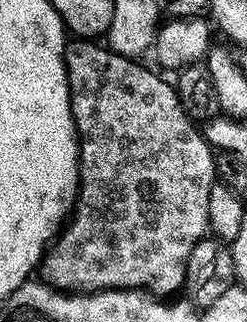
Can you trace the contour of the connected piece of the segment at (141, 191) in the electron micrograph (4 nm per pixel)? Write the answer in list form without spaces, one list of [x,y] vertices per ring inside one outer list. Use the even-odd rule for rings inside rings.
[[[74,44],[66,50],[66,72],[70,75],[70,105],[74,110],[74,125],[80,137],[78,157],[78,198],[68,223],[54,237],[47,247],[40,265],[40,276],[45,283],[59,292],[89,294],[92,292],[113,292],[115,290],[141,290],[159,298],[170,298],[183,291],[186,282],[186,267],[192,250],[207,235],[210,227],[208,218],[208,194],[216,183],[214,176],[215,149],[211,148],[205,135],[200,131],[189,112],[182,107],[182,97],[175,85],[150,68],[145,68],[137,59],[121,56],[101,44]]]

